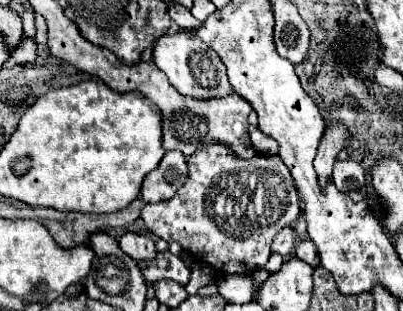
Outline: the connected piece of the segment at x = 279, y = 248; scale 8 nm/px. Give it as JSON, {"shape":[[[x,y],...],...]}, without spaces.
{"shape":[[[287,226],[287,228],[283,228],[283,230],[273,238],[271,250],[273,250],[273,252],[279,252],[281,256],[289,256],[291,250],[293,250],[293,246],[295,246],[295,230],[293,230],[291,226]]]}

